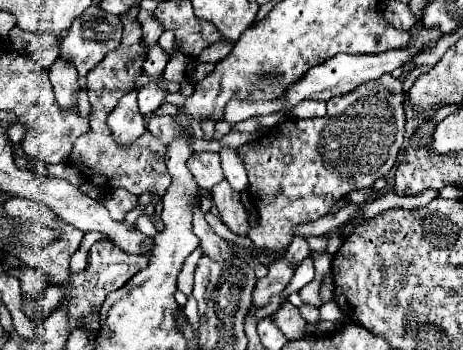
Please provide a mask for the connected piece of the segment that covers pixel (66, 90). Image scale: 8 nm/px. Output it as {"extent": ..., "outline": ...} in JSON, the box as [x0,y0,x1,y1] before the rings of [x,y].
{"extent":[49,58,79,108],"outline":[[[57,58],[49,68],[49,78],[55,90],[57,102],[63,108],[73,108],[77,102],[77,92],[79,92],[77,68],[73,66],[73,62],[61,62],[61,58]]]}

